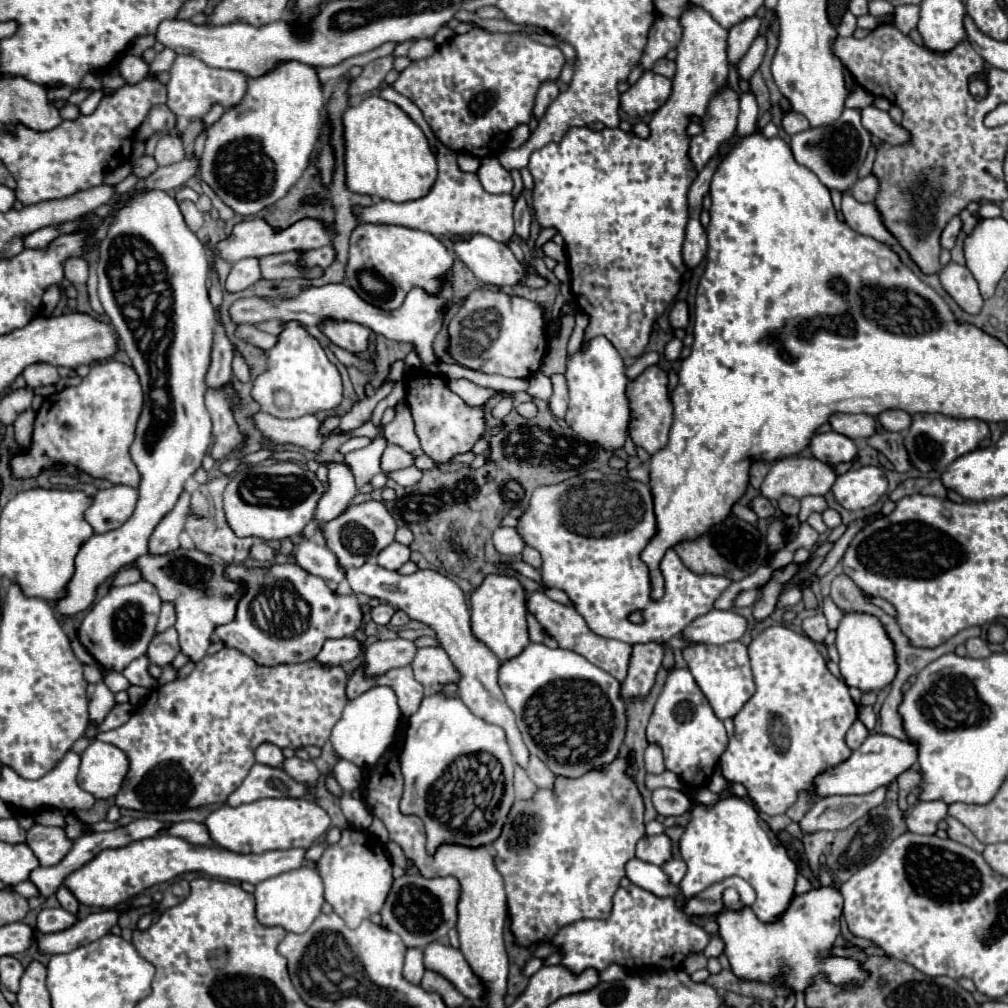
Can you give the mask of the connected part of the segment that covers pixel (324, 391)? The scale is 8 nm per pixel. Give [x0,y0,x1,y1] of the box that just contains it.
[251,321,341,419]

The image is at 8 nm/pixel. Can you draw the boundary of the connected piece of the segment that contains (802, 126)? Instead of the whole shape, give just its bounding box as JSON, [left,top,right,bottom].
[781,111,809,135]

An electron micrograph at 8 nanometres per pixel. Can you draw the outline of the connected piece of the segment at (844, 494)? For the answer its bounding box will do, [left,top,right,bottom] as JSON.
[831,467,887,511]

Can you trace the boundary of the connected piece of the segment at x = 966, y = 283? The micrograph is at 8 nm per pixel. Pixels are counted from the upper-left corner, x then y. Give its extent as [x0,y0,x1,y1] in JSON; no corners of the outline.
[939,261,983,313]

